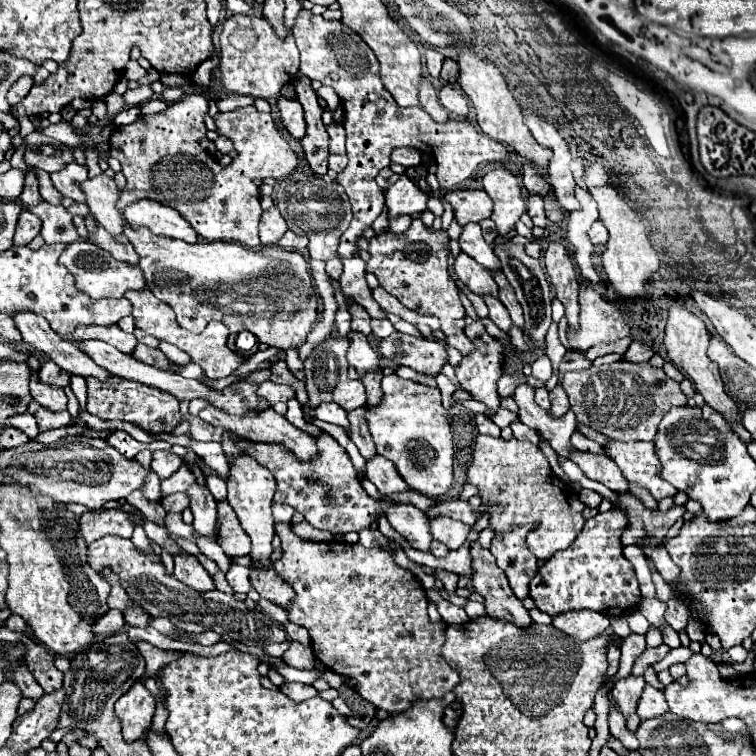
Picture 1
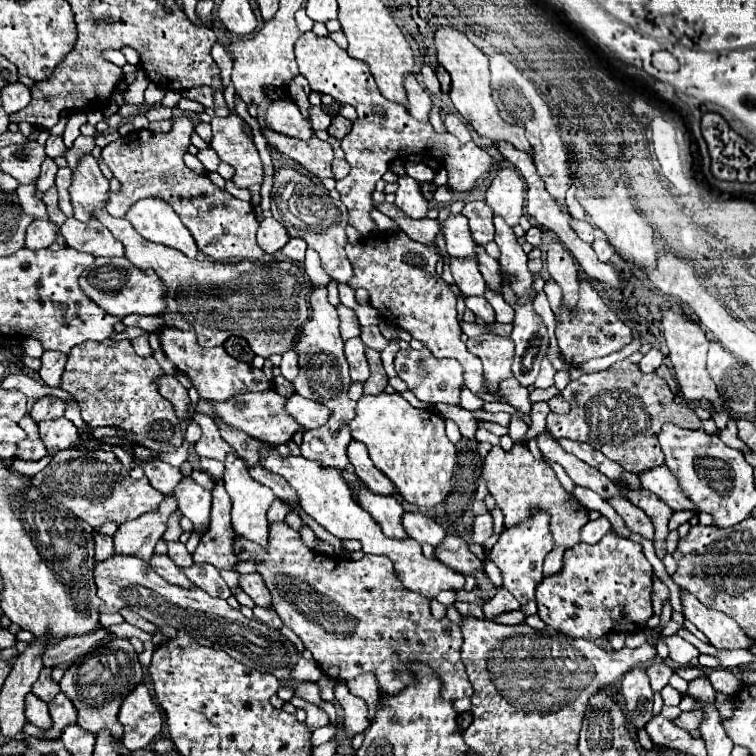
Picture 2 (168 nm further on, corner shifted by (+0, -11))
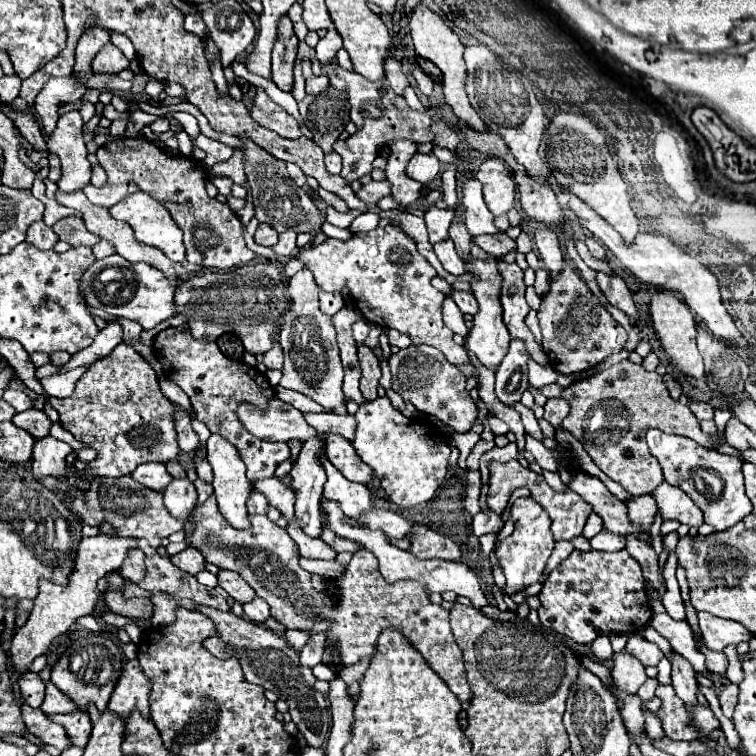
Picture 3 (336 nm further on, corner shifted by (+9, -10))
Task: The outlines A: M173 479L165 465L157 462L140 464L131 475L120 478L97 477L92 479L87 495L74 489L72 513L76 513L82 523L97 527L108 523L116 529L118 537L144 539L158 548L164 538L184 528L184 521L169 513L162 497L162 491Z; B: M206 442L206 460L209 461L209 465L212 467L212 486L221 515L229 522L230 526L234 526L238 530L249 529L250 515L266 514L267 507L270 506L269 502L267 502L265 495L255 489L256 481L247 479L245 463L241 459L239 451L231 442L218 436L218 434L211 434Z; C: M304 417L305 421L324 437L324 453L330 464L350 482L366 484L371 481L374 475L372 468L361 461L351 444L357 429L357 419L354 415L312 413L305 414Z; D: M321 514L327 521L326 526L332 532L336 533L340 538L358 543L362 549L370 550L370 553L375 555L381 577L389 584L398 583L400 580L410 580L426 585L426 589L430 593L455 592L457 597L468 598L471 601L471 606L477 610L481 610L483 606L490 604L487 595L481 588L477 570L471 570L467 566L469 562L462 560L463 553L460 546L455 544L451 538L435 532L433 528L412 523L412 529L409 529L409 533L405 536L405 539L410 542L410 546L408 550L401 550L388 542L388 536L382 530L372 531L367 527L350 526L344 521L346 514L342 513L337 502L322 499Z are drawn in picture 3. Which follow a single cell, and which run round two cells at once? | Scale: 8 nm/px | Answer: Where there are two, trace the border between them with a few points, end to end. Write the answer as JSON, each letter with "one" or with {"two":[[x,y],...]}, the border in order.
{"A":{"two":[[131,475],[150,489],[161,492]]},"B":{"two":[[251,481],[250,484],[252,486],[245,502],[246,510],[250,514]]},"C":{"two":[[323,436],[327,432],[334,432],[350,441]]},"D":{"two":[[407,550],[418,558],[461,560]]}}

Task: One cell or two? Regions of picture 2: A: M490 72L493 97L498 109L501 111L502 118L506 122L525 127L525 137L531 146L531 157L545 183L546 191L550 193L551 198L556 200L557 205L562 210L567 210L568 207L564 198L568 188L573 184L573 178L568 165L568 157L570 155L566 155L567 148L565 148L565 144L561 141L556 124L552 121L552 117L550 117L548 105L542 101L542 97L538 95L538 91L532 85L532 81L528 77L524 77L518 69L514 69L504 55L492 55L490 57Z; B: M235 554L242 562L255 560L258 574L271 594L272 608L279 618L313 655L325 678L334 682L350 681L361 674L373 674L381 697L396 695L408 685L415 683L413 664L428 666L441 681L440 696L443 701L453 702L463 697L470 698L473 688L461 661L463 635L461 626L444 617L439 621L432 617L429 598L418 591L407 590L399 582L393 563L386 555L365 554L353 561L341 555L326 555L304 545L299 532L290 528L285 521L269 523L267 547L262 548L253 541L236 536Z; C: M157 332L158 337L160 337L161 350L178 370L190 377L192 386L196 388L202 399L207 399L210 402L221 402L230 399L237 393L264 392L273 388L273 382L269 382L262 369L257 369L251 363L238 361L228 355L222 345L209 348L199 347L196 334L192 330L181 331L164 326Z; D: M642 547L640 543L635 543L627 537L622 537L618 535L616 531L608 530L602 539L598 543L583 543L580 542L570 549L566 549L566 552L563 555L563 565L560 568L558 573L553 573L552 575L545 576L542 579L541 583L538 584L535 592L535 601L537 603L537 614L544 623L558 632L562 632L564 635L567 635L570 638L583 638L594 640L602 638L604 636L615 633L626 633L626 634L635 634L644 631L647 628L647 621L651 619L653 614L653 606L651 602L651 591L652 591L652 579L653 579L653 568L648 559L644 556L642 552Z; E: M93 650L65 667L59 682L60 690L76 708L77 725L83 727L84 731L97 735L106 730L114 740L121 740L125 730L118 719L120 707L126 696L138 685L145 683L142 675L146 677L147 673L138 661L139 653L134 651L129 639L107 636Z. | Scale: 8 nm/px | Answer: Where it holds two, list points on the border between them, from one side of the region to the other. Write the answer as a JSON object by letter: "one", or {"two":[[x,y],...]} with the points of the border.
{"A":"one","B":"one","C":"one","D":"one","E":"one"}

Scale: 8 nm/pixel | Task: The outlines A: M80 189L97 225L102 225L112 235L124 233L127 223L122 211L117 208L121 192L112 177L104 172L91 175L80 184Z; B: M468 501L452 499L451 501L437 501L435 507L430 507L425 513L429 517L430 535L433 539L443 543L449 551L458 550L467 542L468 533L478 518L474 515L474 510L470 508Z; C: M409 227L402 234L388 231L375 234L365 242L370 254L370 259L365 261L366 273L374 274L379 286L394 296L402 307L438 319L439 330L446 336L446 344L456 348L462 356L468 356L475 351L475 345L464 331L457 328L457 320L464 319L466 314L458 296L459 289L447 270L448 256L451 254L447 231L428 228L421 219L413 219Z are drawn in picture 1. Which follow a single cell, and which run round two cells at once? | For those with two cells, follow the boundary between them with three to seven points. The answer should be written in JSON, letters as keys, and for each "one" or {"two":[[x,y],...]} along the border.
{"A":"one","B":{"two":[[429,517],[440,514],[446,515],[471,526]]},"C":"one"}

